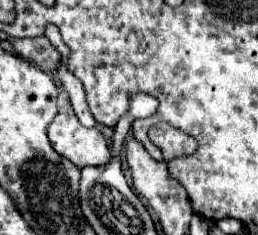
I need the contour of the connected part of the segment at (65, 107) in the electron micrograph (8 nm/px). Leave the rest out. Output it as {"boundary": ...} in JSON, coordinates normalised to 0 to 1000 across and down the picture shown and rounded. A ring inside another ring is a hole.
{"boundary":[[[248,383],[225,391],[225,485],[186,536],[186,587],[209,638],[302,715],[403,706],[434,672],[403,579],[302,519]]]}

